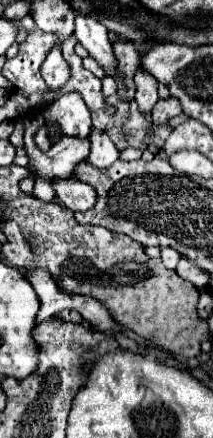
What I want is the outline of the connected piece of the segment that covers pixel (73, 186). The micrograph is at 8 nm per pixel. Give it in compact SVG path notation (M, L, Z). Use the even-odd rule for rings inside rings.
M73 178L57 180L53 184L53 190L55 190L59 202L65 208L73 210L73 212L89 210L89 208L93 208L93 204L97 200L97 194L95 194L95 190L89 184L83 184L83 182L73 180Z

